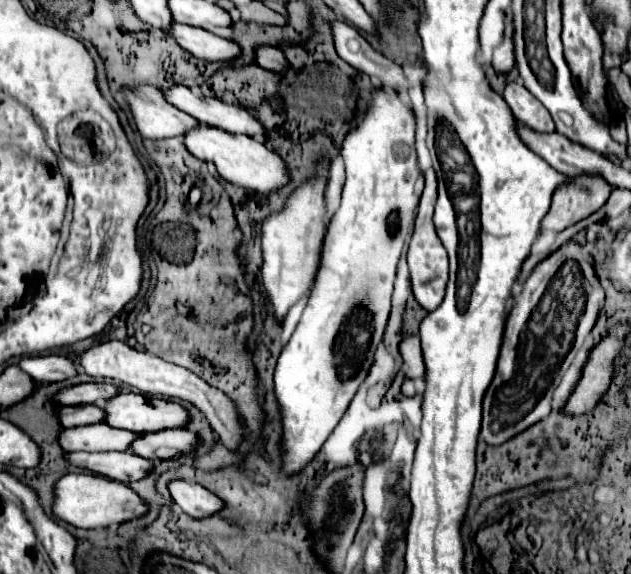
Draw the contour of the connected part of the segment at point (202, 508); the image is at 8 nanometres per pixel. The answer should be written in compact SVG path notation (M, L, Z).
M175 480L169 484L169 490L171 490L175 504L181 506L183 512L187 512L191 518L197 518L197 520L215 516L217 512L225 508L223 500L213 496L201 484L189 484L183 480Z

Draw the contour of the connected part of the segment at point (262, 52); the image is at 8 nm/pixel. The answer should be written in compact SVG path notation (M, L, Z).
M263 46L257 50L257 64L275 74L285 74L289 70L289 62L283 56L283 52L273 46Z

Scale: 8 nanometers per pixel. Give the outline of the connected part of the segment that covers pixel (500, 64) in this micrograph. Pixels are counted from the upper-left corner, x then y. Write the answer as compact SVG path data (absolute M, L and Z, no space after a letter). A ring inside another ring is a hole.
M513 28L505 30L505 42L499 48L495 48L495 52L493 52L493 66L497 72L509 72L515 66L511 32L513 32Z

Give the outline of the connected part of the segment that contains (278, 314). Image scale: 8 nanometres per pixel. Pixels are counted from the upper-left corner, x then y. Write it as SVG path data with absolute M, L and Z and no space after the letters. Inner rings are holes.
M321 158L321 164L317 168L317 176L291 192L285 208L279 214L269 216L263 222L263 286L267 290L267 296L273 304L275 318L283 320L289 312L289 308L299 302L303 296L309 294L313 286L315 272L319 268L319 250L325 236L325 186L327 186L327 174L329 174L329 162L327 158Z

